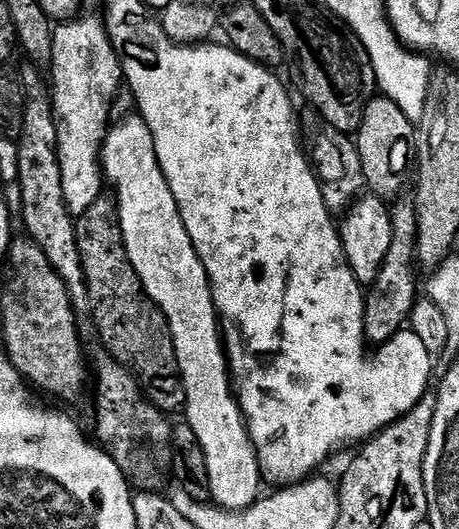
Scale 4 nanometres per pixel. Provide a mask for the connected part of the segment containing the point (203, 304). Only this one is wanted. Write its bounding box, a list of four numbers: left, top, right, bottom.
[100,117,264,510]

